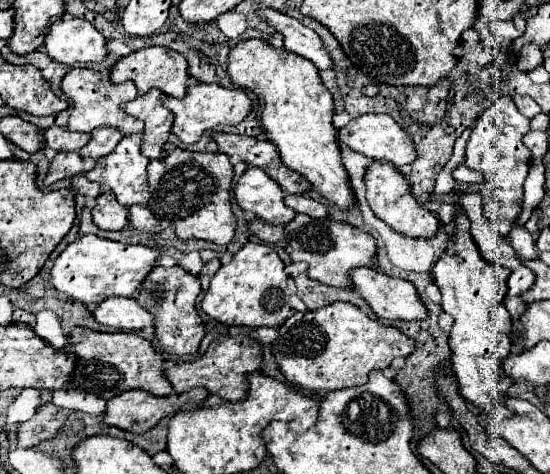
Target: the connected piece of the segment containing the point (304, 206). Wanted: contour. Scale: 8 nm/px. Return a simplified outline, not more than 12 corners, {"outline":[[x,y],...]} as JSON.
{"outline":[[285,196],[285,204],[311,218],[327,218],[329,208],[307,196]]}

